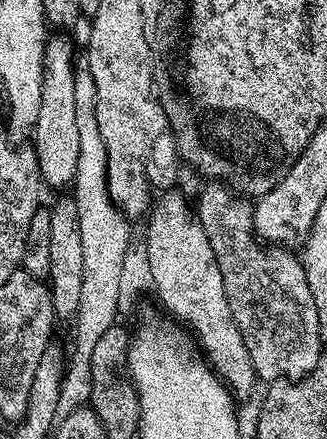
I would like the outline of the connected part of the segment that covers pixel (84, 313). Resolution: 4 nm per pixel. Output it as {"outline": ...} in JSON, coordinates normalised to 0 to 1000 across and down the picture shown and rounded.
{"outline":[[[266,164],[235,166],[229,178],[226,244],[235,262],[242,319],[239,387],[220,426],[220,449],[239,476],[239,510],[248,517],[251,554],[251,645],[239,706],[226,722],[226,802],[214,802],[196,847],[190,879],[180,882],[171,964],[183,964],[220,938],[269,920],[278,868],[275,827],[291,784],[330,749],[352,745],[364,722],[361,667],[379,579],[401,556],[394,499],[339,456],[327,428],[324,337],[300,298],[297,207],[287,178]]]}

